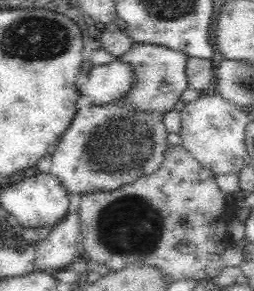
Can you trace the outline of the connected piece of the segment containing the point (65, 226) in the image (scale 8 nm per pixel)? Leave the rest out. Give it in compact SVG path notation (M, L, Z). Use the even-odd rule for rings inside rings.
M76 210L68 211L64 220L52 227L48 236L36 239L34 272L52 269L60 271L71 266L78 252L79 217Z

